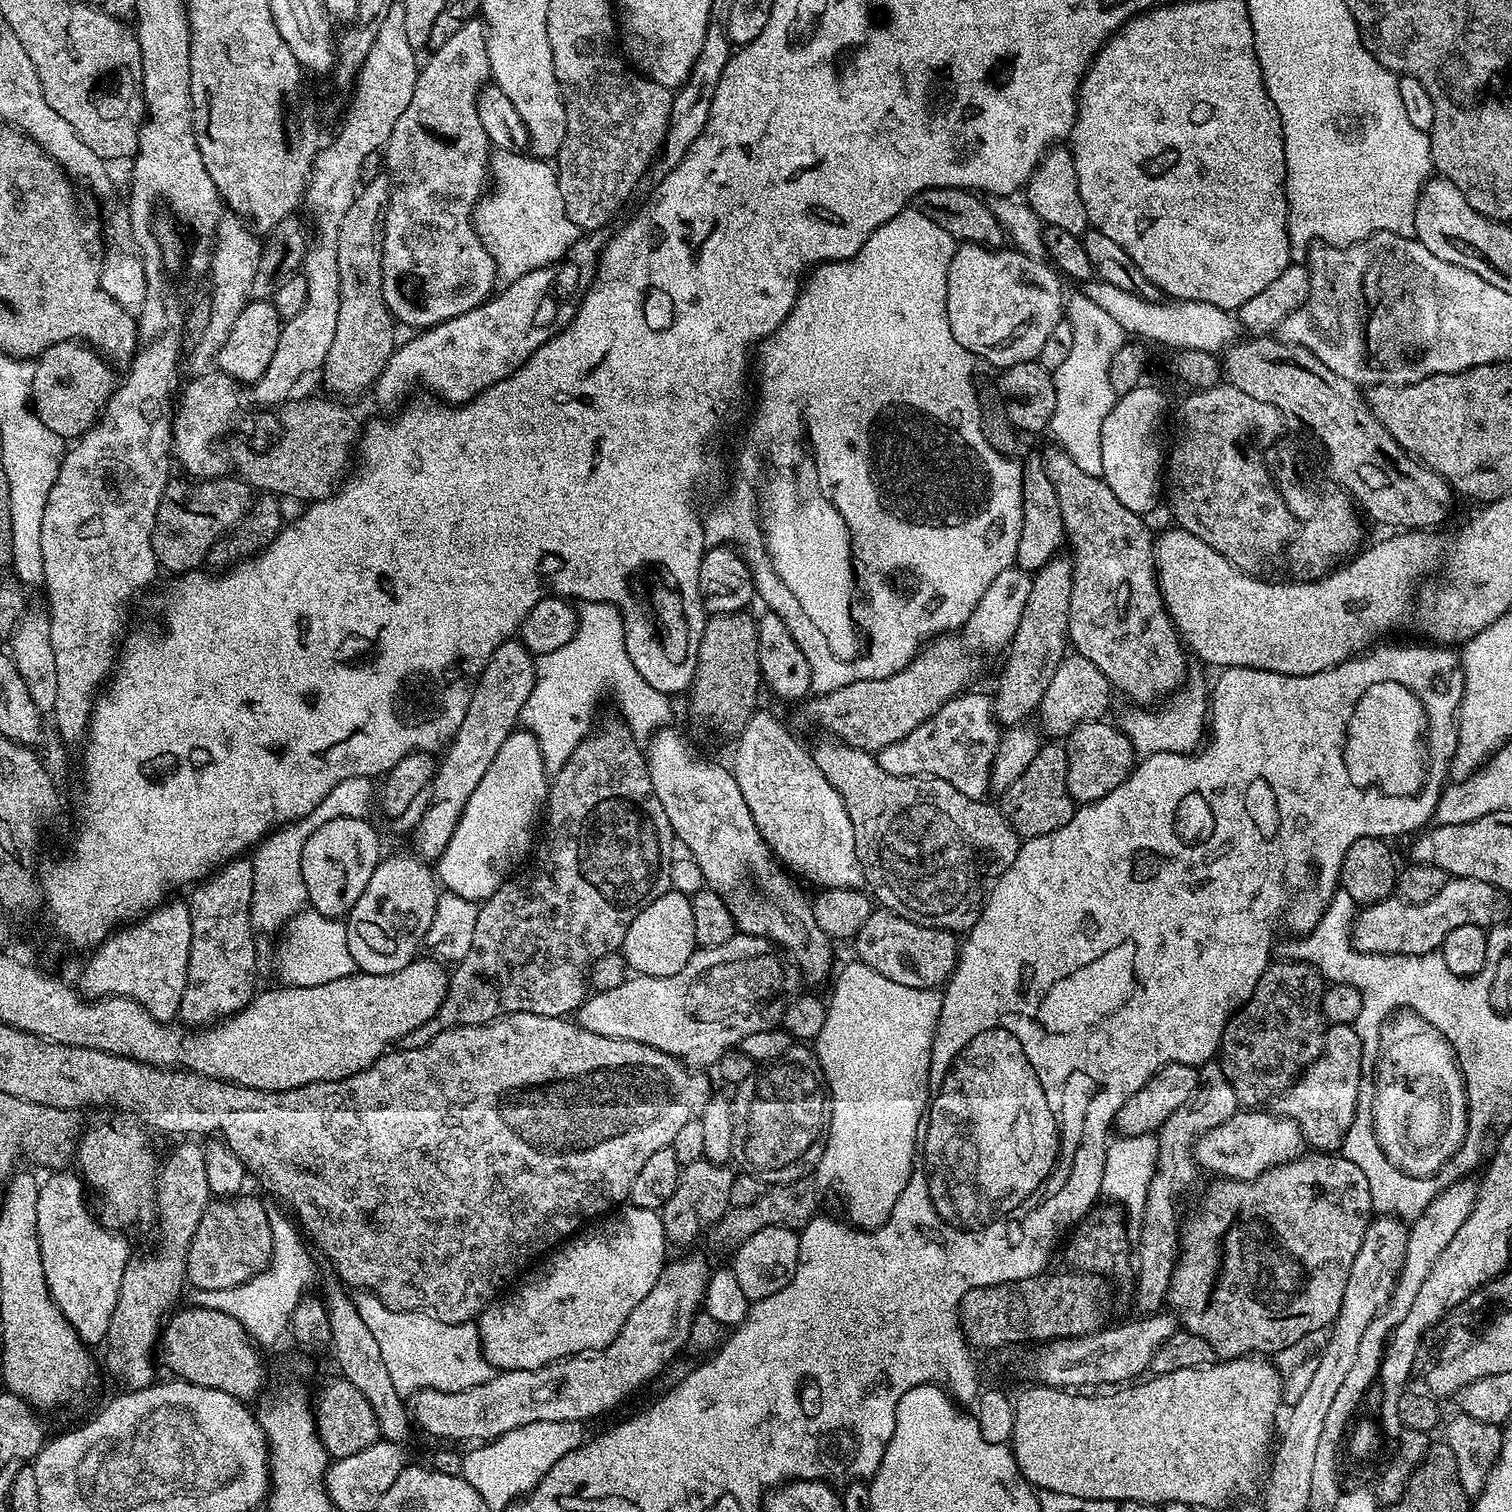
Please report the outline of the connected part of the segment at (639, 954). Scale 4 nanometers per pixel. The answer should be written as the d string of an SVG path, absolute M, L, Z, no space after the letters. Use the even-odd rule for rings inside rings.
M675 890L644 907L630 924L620 952L627 967L637 975L670 977L682 970L697 948L691 899Z

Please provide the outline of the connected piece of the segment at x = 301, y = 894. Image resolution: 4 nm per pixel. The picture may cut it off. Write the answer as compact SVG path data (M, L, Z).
M367 777L350 778L344 782L340 782L338 786L334 786L330 790L330 794L326 796L310 812L310 814L301 817L297 821L293 821L289 825L275 829L266 839L262 840L259 846L253 851L252 873L254 874L254 882L251 888L251 916L254 920L258 920L258 926L264 930L272 930L276 927L279 929L283 927L289 919L303 909L303 906L308 900L308 891L306 890L304 879L302 878L302 848L308 841L310 834L314 834L319 826L324 826L326 822L340 817L354 817L356 819L363 819L368 813L367 810L370 802L374 800L374 792L372 796L373 781Z

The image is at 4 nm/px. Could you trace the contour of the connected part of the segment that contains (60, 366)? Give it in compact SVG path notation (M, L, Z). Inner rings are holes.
M76 342L56 344L35 361L32 370L31 403L36 417L61 438L83 437L96 423L114 391L109 365L93 349Z

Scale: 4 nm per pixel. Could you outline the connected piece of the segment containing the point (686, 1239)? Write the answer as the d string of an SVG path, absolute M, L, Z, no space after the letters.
M700 1159L683 1165L680 1181L670 1198L659 1209L660 1221L664 1227L664 1239L669 1245L692 1244L708 1227L719 1225L720 1219L730 1210L730 1182L734 1175L731 1167L712 1164Z

